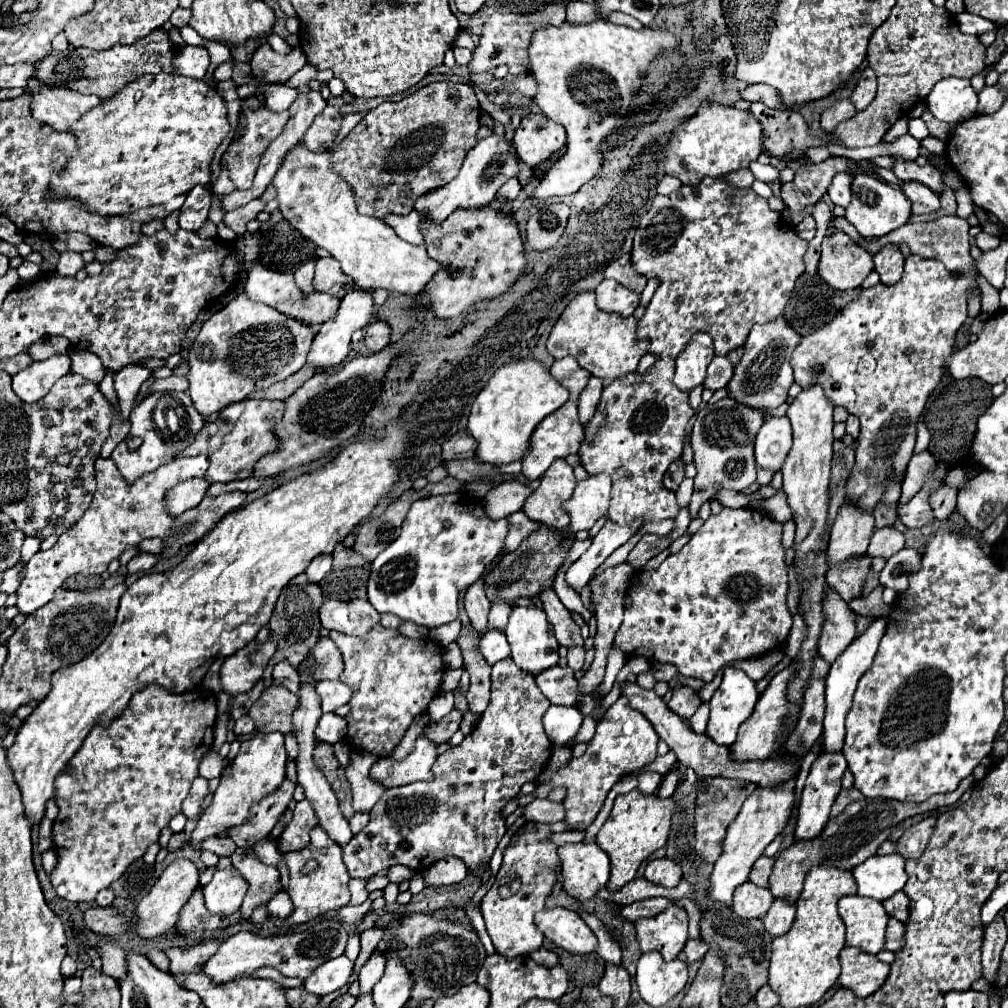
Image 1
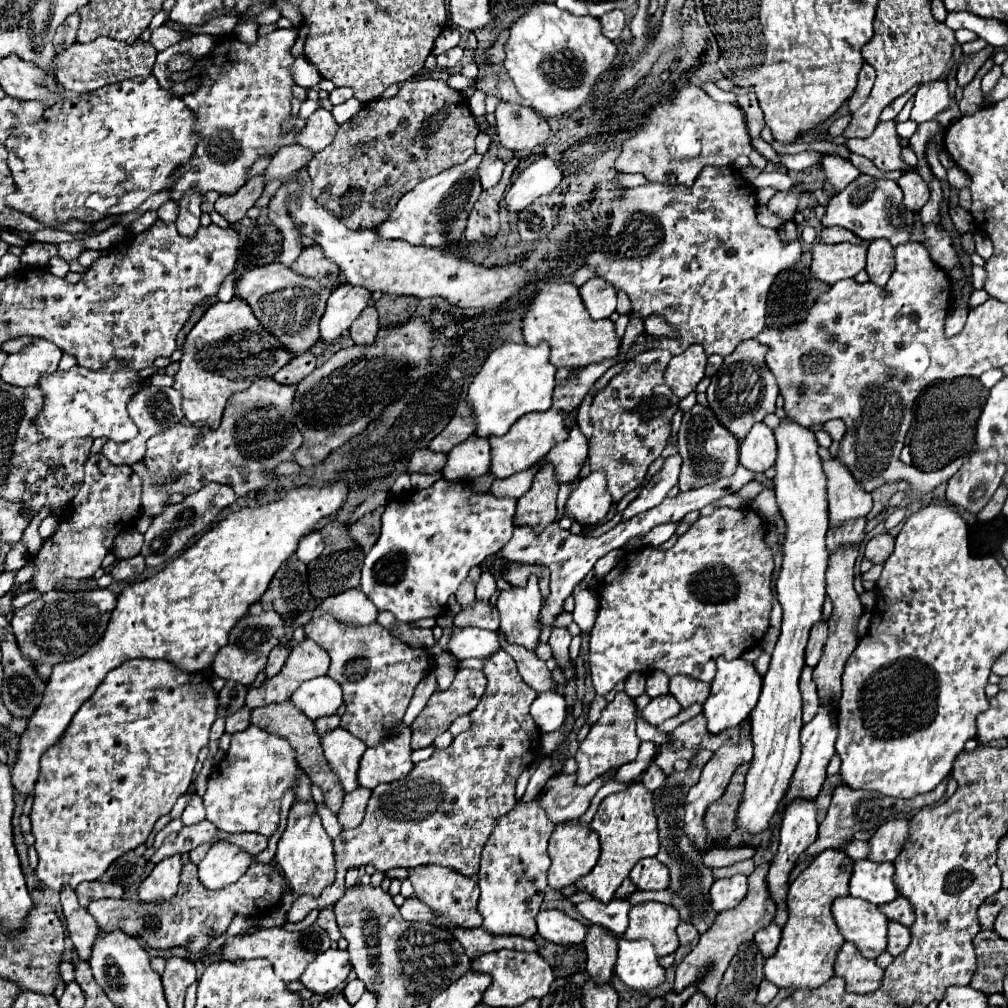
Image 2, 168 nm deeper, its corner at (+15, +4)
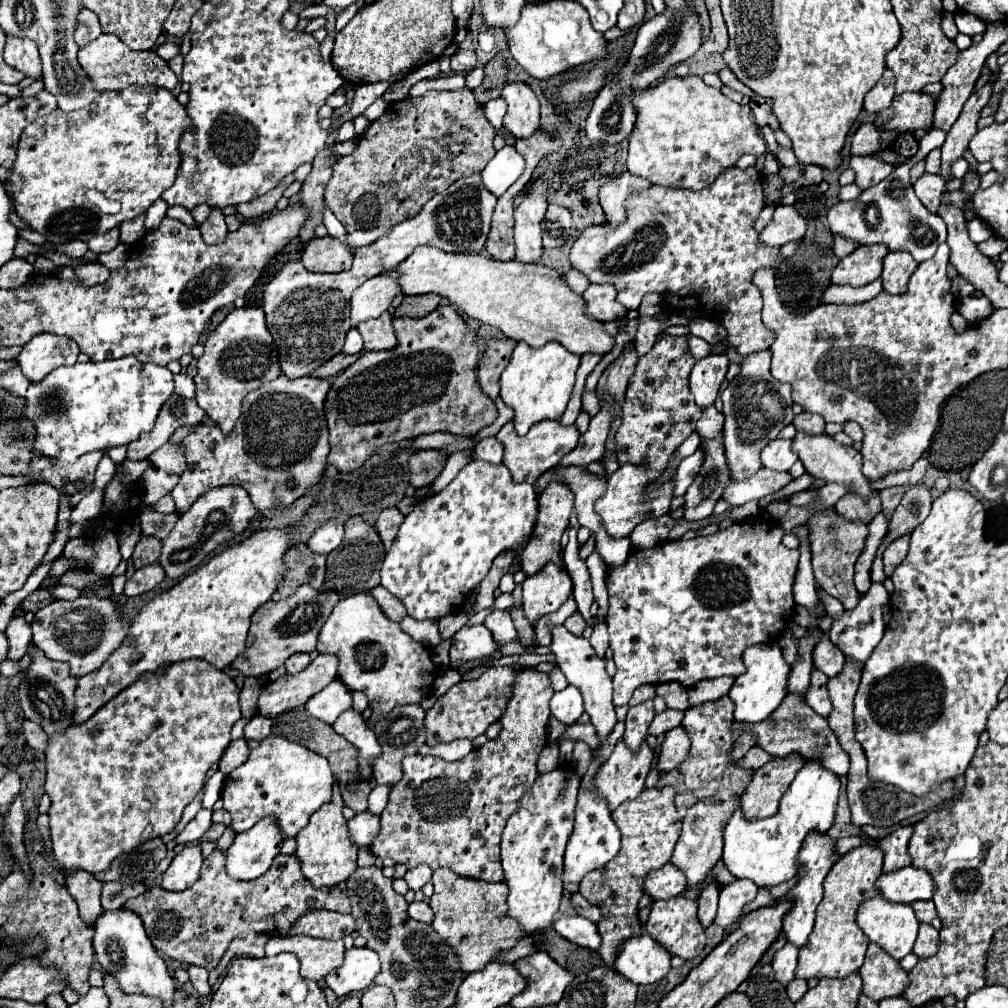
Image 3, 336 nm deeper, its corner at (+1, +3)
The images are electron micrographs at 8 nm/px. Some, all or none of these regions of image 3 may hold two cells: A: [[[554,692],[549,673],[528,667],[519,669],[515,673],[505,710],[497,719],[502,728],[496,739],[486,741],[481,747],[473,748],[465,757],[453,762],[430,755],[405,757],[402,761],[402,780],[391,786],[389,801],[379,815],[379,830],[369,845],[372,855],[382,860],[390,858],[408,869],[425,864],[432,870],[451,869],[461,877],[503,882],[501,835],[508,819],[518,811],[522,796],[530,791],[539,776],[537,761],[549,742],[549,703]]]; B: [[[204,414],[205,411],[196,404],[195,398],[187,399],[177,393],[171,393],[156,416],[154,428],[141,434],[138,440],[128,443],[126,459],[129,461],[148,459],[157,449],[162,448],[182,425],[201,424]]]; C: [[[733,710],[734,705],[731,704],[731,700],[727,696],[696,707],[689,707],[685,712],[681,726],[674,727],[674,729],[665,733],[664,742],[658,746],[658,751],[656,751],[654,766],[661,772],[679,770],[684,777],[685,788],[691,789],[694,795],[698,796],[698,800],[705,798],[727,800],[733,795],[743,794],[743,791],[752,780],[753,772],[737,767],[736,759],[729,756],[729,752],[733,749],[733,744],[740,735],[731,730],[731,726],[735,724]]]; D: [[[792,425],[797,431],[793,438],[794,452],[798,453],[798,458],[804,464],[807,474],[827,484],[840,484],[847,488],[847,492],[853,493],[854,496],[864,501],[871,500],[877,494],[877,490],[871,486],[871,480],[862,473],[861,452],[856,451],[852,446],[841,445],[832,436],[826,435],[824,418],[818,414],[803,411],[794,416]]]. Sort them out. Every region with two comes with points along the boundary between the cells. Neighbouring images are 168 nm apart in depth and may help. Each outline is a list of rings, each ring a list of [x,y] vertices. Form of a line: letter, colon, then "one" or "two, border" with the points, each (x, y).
A: one
B: one
C: two, border (681, 726), (688, 734), (690, 746), (688, 754), (679, 766), (679, 769)
D: two, border (797, 432), (806, 432), (812, 435), (824, 434)

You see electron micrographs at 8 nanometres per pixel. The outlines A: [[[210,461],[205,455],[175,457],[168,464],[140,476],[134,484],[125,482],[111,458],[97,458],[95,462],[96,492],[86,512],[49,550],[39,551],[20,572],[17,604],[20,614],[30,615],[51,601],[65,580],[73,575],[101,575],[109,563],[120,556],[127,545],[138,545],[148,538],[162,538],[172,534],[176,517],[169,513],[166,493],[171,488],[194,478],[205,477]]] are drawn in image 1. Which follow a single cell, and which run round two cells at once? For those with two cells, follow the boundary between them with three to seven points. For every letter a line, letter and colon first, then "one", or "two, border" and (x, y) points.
A: one

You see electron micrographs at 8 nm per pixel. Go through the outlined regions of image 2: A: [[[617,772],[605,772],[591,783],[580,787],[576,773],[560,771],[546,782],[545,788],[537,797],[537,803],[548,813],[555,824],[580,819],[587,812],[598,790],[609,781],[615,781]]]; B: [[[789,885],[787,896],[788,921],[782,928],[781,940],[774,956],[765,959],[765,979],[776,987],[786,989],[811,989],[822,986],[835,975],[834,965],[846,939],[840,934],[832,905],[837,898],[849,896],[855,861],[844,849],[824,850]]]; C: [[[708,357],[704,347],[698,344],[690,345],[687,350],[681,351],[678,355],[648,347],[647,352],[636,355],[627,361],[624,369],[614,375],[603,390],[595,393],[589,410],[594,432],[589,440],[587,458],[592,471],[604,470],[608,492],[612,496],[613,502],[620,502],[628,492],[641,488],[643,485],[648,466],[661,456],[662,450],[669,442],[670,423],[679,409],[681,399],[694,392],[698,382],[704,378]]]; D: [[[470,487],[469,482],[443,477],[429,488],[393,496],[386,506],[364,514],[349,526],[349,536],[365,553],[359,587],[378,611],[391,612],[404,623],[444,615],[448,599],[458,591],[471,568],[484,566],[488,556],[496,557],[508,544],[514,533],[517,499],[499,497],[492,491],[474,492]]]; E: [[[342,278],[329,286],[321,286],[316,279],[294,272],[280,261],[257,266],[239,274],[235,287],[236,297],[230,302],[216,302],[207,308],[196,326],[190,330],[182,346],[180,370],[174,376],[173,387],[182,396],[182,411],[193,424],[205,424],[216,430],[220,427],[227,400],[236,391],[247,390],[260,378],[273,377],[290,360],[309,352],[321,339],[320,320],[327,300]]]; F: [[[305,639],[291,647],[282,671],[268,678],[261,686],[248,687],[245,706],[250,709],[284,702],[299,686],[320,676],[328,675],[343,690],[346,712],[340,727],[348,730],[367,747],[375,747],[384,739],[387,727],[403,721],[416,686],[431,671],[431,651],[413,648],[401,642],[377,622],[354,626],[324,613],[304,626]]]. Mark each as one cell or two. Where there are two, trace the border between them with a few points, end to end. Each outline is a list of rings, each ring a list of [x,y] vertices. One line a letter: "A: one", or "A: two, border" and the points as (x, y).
A: one
B: one
C: two, border (673, 355), (665, 367), (664, 382), (680, 399)
D: two, border (384, 506), (380, 517), (379, 535), (375, 543), (365, 553)
E: two, border (236, 296), (239, 296), (248, 305), (259, 323), (294, 357)
F: two, border (305, 638), (307, 637), (315, 641), (328, 654), (330, 663), (327, 674)

